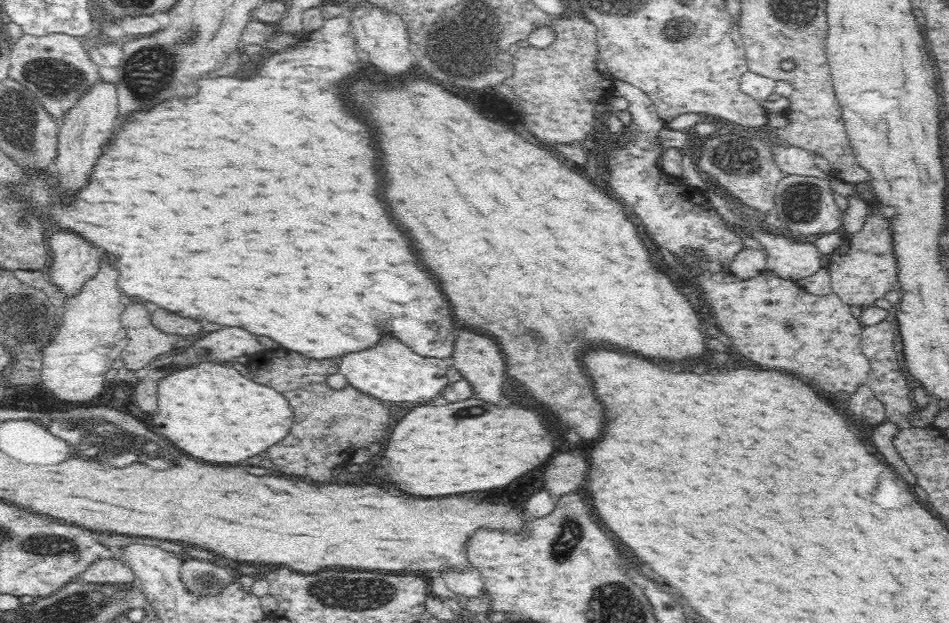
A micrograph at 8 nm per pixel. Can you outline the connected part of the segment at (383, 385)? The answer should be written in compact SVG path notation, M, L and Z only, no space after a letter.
M388 340L386 344L380 344L380 348L370 348L368 352L356 352L356 354L344 356L338 364L338 372L346 376L352 388L364 394L370 394L387 404L390 402L424 404L441 394L449 383L446 370L450 363L446 359L432 360L418 356L401 342Z

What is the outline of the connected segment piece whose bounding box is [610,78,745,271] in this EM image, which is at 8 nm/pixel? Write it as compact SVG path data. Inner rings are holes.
M616 78L612 81L614 94L624 96L628 100L627 110L631 114L630 130L632 130L632 140L612 158L610 186L614 198L630 206L630 210L646 226L646 232L660 246L680 256L690 256L691 248L699 246L699 250L702 249L704 254L694 259L692 266L712 271L729 271L732 258L745 246L744 239L721 222L722 216L713 209L704 197L703 191L700 190L698 194L697 188L688 188L687 182L684 184L678 177L664 176L658 170L656 158L660 158L662 156L660 150L664 150L658 143L658 134L666 127L666 123L657 113L654 103L642 90ZM690 194L694 194L694 198Z

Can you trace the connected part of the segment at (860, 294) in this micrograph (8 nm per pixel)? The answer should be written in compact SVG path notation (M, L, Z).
M877 214L868 216L863 227L857 233L844 233L842 245L830 254L830 262L826 266L831 278L831 292L836 293L849 306L865 307L874 304L876 300L884 298L890 288L898 292L896 286L896 271L893 256L890 253L888 224L884 217Z

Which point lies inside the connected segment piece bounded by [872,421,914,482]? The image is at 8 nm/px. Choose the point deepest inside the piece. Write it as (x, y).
(883, 435)

